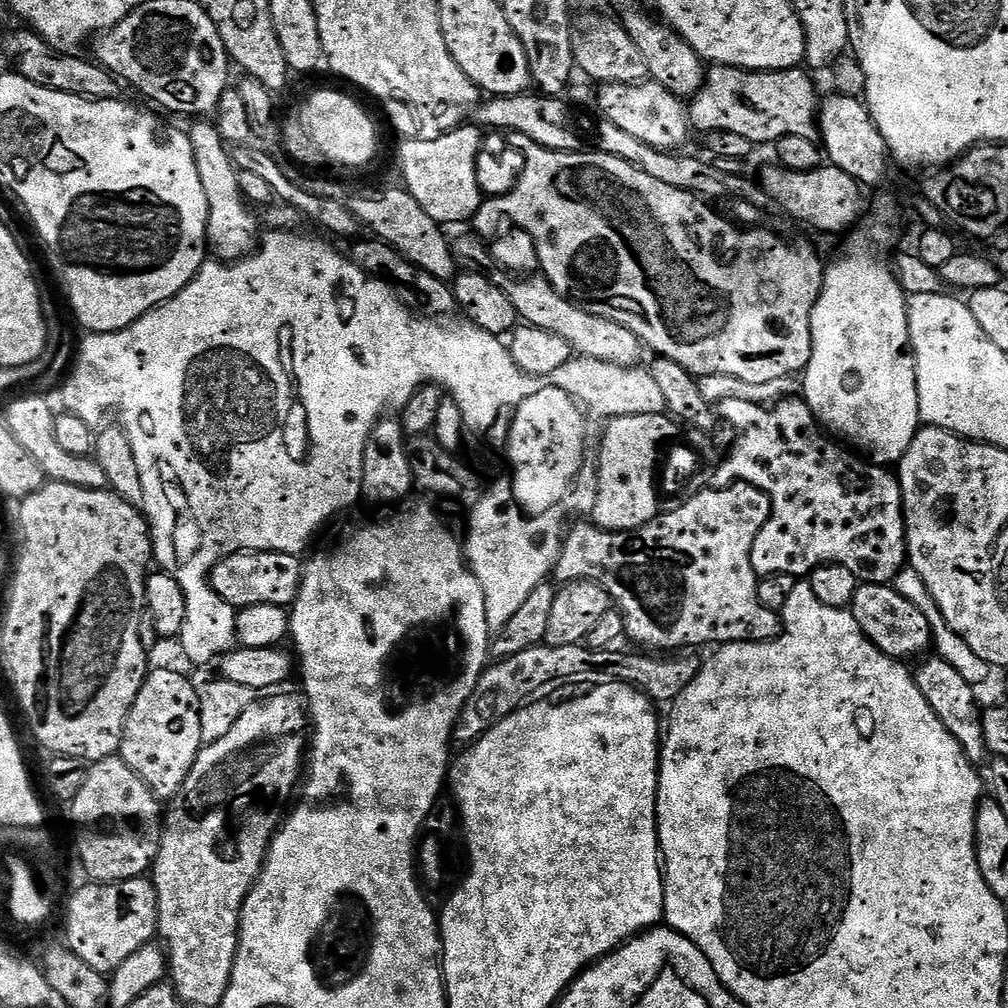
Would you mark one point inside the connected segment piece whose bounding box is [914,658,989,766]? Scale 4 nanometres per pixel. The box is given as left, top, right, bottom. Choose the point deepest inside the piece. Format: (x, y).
(954, 700)

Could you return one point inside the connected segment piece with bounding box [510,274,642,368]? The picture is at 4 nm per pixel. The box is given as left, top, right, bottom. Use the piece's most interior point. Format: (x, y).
(537, 304)

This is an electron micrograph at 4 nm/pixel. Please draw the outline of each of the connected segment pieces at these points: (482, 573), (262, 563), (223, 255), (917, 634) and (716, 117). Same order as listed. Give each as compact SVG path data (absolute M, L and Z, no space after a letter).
M523 520L485 524L483 528L473 528L467 534L469 536L462 540L462 551L468 567L478 578L478 586L482 586L488 631L495 634L510 622L510 618L514 618L514 614L518 614L536 587L553 575L566 529L560 520Z
M236 552L232 556L217 562L212 569L212 587L230 607L237 610L249 608L255 604L269 604L270 606L291 606L300 593L300 583L304 581L304 564L299 555L291 552Z
M196 122L193 128L190 128L188 132L188 137L190 138L190 142L192 143L192 149L194 150L194 162L198 166L198 174L202 178L202 190L206 190L206 202L208 203L208 246L213 256L217 261L220 262L232 262L235 261L237 258L243 258L248 255L251 255L258 246L258 236L256 240L256 220L258 224L258 218L252 214L253 209L250 207L247 200L244 199L244 195L242 194L242 190L240 189L240 172L238 171L238 164L237 161L234 159L232 161L232 156L230 153L229 145L225 144L224 140L218 134L218 130L216 129L215 123L212 122Z
M859 583L850 611L864 636L892 659L907 660L906 658L916 655L919 657L926 648L933 647L932 627L930 622L926 622L926 616L891 585Z
M712 66L707 69L704 86L691 97L690 124L693 129L701 128L704 134L718 130L731 130L750 138L753 146L771 145L790 134L799 134L802 138L816 140L818 136L818 99L816 88L809 73L803 67L787 68L781 72L750 72L747 68L725 68Z

